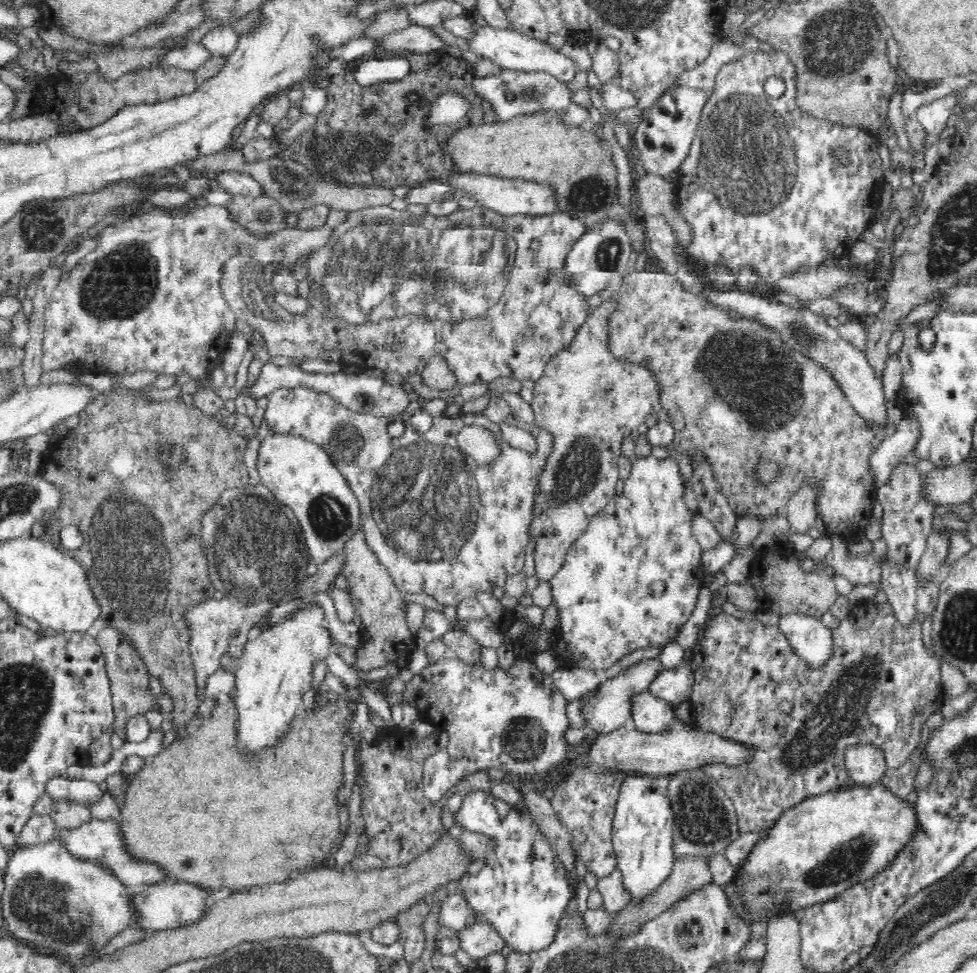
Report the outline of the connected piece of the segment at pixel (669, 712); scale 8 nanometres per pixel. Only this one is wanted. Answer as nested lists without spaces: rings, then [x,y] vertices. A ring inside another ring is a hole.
[[[650,689],[631,696],[631,716],[636,729],[651,733],[673,728],[671,723],[676,718],[674,706],[658,698]]]

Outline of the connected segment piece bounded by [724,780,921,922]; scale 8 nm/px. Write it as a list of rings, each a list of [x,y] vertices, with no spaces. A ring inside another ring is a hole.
[[[880,780],[870,785],[850,784],[837,791],[808,797],[786,812],[774,827],[760,832],[761,837],[748,858],[737,868],[736,882],[724,888],[725,894],[740,915],[750,922],[769,917],[774,910],[792,908],[795,912],[814,903],[835,899],[852,886],[874,879],[876,874],[884,872],[902,850],[909,848],[920,830],[916,802],[904,800]]]

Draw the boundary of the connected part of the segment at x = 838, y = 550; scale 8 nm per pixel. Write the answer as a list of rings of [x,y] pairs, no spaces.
[[[832,535],[830,537],[832,548],[824,556],[824,564],[828,570],[832,570],[838,576],[844,576],[853,586],[858,584],[872,584],[880,592],[881,566],[877,559],[872,556],[849,556],[847,554],[847,543],[840,537]]]

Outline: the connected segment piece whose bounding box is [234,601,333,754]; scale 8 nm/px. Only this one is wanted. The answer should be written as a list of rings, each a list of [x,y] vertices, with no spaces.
[[[310,602],[304,608],[292,610],[283,622],[274,623],[263,632],[258,632],[246,642],[235,677],[234,699],[238,705],[238,740],[241,751],[258,752],[264,747],[272,746],[285,733],[292,717],[302,707],[302,696],[310,690],[314,668],[326,660],[333,652],[330,629],[326,625],[324,607],[318,602]]]

